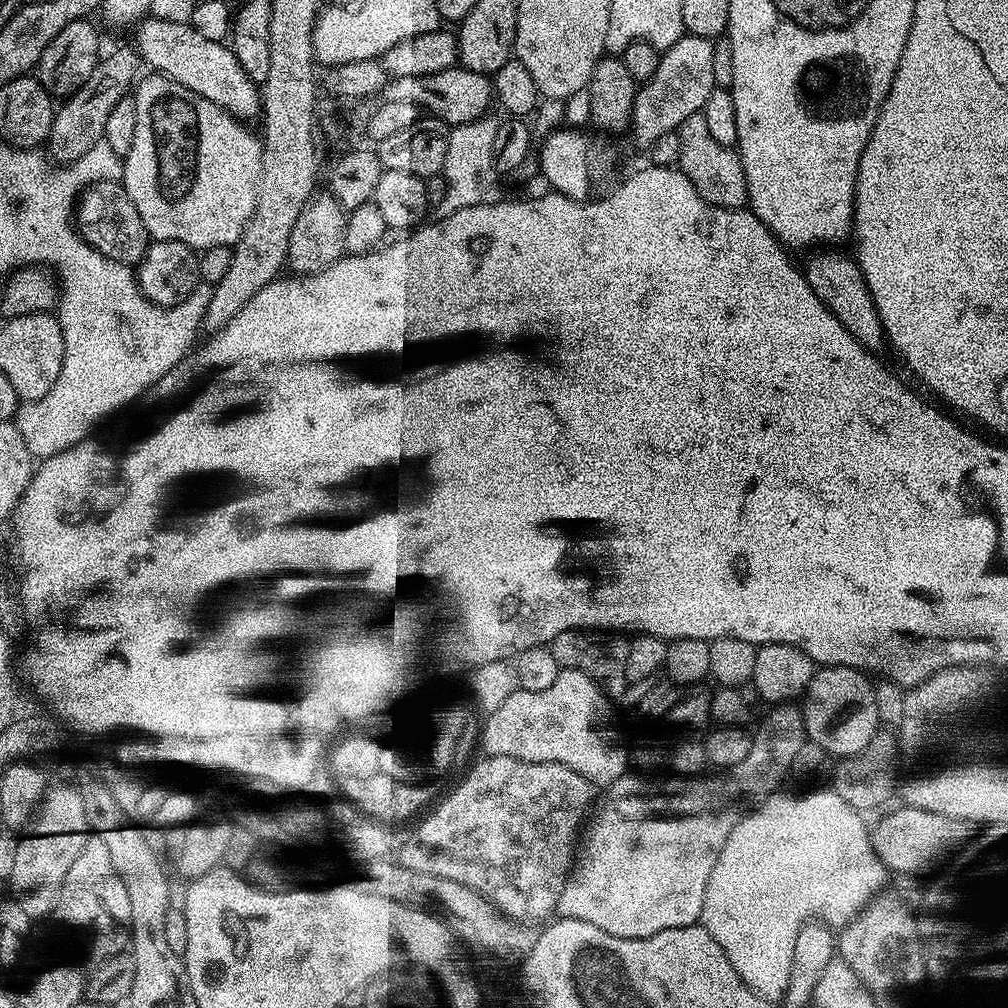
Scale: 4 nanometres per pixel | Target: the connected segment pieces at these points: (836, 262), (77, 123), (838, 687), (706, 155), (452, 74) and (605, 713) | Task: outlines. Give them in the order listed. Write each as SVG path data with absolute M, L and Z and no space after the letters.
M816 250L811 253L808 265L803 265L802 271L810 290L818 294L818 298L854 334L856 341L866 349L880 350L885 347L884 327L880 321L878 310L874 306L874 298L866 286L866 278L862 274L859 264L851 255L840 250Z
M130 46L103 55L90 78L65 101L66 106L57 109L51 124L51 134L46 141L49 157L57 165L79 163L81 157L88 155L93 145L103 139L107 117L114 110L115 103L126 96L137 81L138 66L139 53Z
M821 667L813 675L808 691L802 697L804 731L813 744L822 746L834 758L843 758L866 750L870 738L881 727L873 681L859 668Z
M697 114L686 118L675 133L676 152L680 155L678 167L681 172L694 182L694 190L702 194L706 202L719 208L744 208L748 203L748 187L746 174L740 161L740 153L735 147L727 148L722 142L716 141L706 127L706 118Z
M454 67L438 74L426 74L418 78L392 78L384 87L384 100L390 102L414 102L427 115L443 120L449 126L474 122L483 117L488 107L493 107L494 93L491 79L474 70Z
M562 668L558 678L547 690L523 690L510 694L503 706L487 713L484 729L480 732L480 744L489 756L518 758L522 762L554 762L570 766L592 786L607 786L622 778L629 771L628 748L624 745L624 736L616 725L616 712L612 709L613 701L597 681L573 668Z

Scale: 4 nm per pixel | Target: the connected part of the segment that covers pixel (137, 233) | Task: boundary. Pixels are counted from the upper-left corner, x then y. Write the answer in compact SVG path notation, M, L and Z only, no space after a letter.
M120 180L94 182L80 193L74 209L74 227L91 248L98 250L98 254L129 266L139 265L150 243L146 226L142 226L142 217L134 202L130 202L130 194L126 194Z

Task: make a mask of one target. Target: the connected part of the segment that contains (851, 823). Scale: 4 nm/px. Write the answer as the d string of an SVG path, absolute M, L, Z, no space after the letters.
M820 786L817 792L784 792L777 790L768 797L764 803L752 809L747 816L742 817L738 826L730 830L730 838L726 838L726 846L722 846L722 854L718 854L718 862L714 862L714 871L710 873L710 882L706 885L706 898L702 898L702 914L699 923L722 946L726 958L730 958L730 966L738 970L742 982L750 986L763 1000L780 1002L784 999L784 991L790 982L790 966L794 958L794 938L798 938L798 930L809 918L815 917L820 908L820 904L848 904L852 896L864 896L871 898L881 891L880 888L890 879L890 873L884 867L884 863L878 858L878 854L872 846L869 829L864 829L865 817L850 807L846 802L840 800L837 792L829 790L827 787Z

